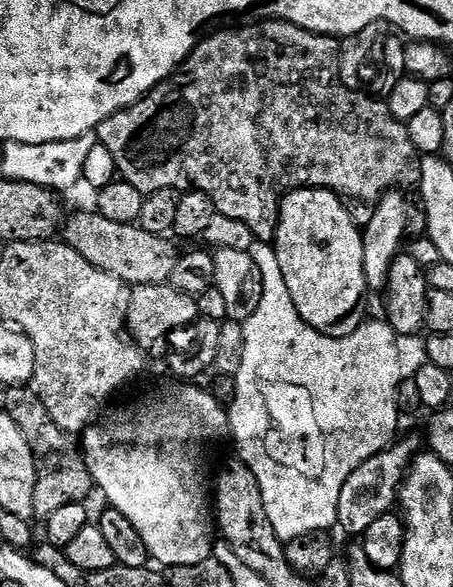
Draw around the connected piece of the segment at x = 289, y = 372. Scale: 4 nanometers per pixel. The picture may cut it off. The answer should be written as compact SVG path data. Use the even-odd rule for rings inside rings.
M255 240L254 246L250 248L250 254L252 259L256 259L256 267L260 267L260 275L264 279L264 295L260 295L260 307L256 307L256 311L243 324L243 363L240 364L234 381L236 382L234 402L228 405L228 429L231 434L234 432L234 445L238 448L237 460L243 461L252 471L252 475L256 475L256 483L260 483L260 495L264 495L264 511L268 511L268 520L272 522L276 535L285 543L296 539L296 535L330 531L337 526L340 491L344 483L348 483L348 475L352 475L352 471L356 471L360 463L364 463L372 455L387 448L395 440L394 432L397 431L398 421L400 421L397 409L397 389L404 376L404 370L402 370L402 361L398 358L399 338L392 326L387 325L385 320L363 320L362 326L352 331L352 335L347 337L324 335L316 331L296 311L296 303L292 303L292 295L288 295L288 283L284 283L284 275L278 266L278 256L273 244Z

